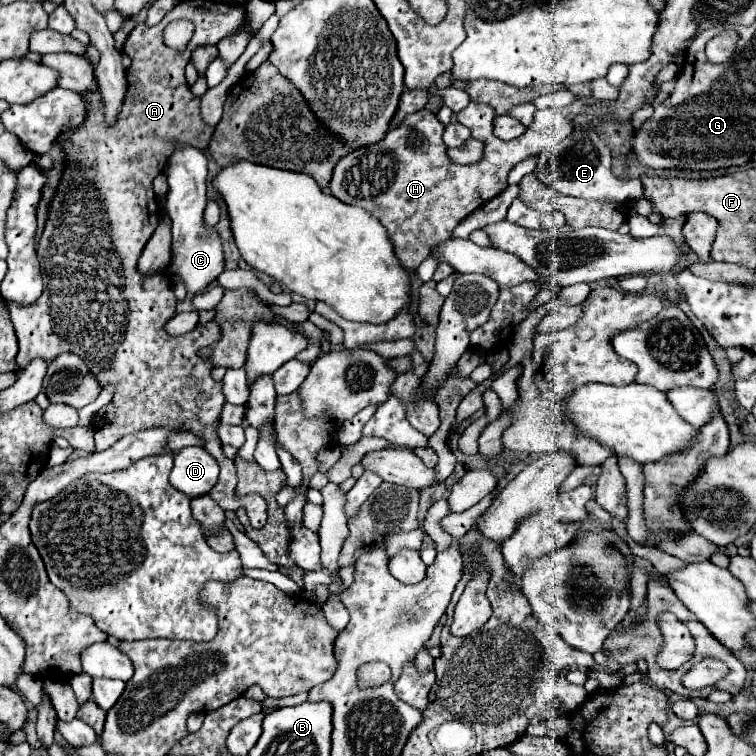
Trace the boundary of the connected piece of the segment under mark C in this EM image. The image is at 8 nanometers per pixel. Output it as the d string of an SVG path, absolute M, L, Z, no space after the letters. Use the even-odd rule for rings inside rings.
M192 146L178 148L168 160L168 196L166 214L172 220L172 262L170 272L180 276L188 294L202 294L224 272L224 248L216 226L204 224L206 208L206 156Z

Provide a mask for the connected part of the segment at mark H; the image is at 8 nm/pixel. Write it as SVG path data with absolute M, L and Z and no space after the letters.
M470 102L466 108L457 113L457 118L460 123L469 128L472 138L484 140L484 144L486 144L484 158L478 164L456 166L448 158L446 144L442 142L444 124L436 118L434 112L424 108L424 110L418 110L416 114L408 114L406 120L402 120L400 126L392 128L380 144L354 150L352 154L344 156L332 170L332 180L330 180L332 196L336 196L344 204L360 206L366 212L370 212L374 218L378 218L380 224L388 230L388 236L396 248L396 258L402 262L402 266L406 270L412 270L412 272L430 256L430 250L436 244L440 244L452 236L452 230L468 214L472 214L476 208L480 208L482 204L486 204L488 200L498 196L508 186L508 174L518 162L522 162L530 156L538 156L540 152L544 152L550 146L556 146L560 140L564 140L574 130L572 122L564 114L560 114L556 108L536 110L532 126L528 126L520 138L514 138L510 142L502 142L500 138L496 138L492 134L492 120L496 118L496 112L492 112L492 108L488 108L486 104Z

